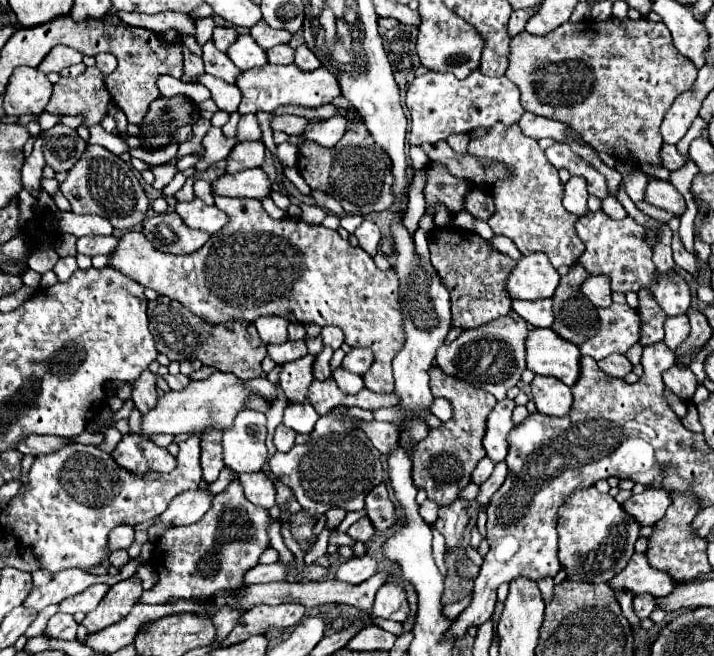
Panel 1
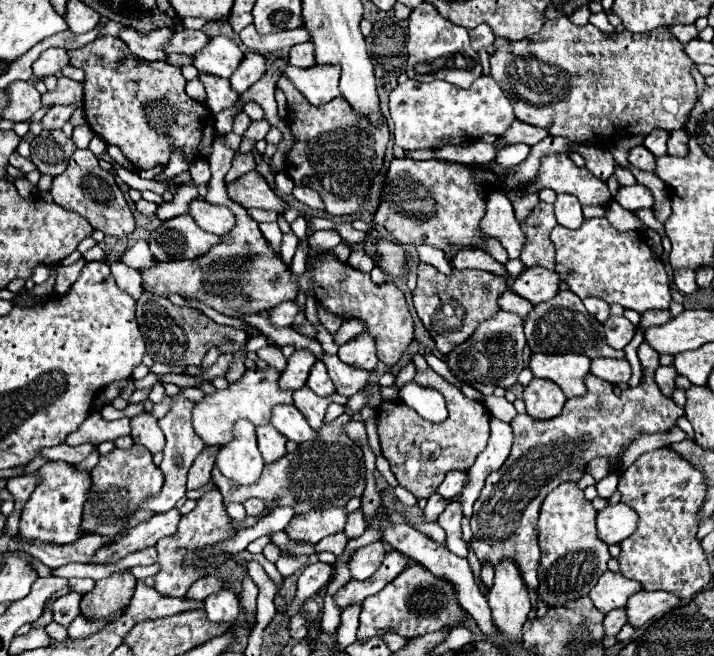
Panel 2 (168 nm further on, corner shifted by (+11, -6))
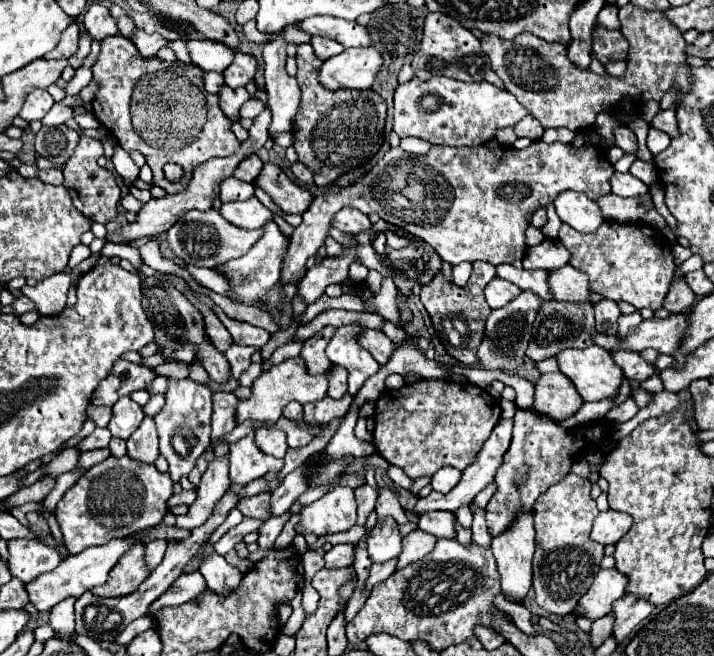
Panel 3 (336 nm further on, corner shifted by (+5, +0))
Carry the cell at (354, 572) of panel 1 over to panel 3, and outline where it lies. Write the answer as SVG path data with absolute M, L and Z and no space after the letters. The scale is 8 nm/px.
M386 518L382 524L376 524L374 530L370 532L366 546L368 546L368 556L374 564L378 562L388 562L392 558L396 558L402 550L400 546L400 532L398 532L398 524L394 522L394 518Z

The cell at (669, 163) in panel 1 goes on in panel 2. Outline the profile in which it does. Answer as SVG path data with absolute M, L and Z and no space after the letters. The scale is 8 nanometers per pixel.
M634 146L628 150L628 162L634 164L640 170L648 170L654 172L656 166L656 158L652 156L652 152L648 152L644 146Z

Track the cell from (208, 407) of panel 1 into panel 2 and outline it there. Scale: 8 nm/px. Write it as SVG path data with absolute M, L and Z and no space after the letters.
M266 366L264 370L260 368L252 368L246 370L246 374L242 376L240 382L230 384L228 390L218 390L214 394L206 394L206 398L202 402L196 404L194 414L192 414L192 422L194 428L198 432L198 436L208 444L208 446L220 446L220 444L228 444L234 438L234 424L240 418L250 420L254 426L262 426L262 424L270 424L270 416L272 416L272 408L278 404L292 404L292 390L280 390L278 386L280 380L280 372Z

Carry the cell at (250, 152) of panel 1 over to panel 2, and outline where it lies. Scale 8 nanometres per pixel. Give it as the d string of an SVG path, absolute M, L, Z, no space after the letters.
M250 152L244 154L244 156L236 154L236 156L234 156L234 162L232 162L232 168L230 168L228 174L226 174L226 182L230 184L230 182L234 182L236 178L240 178L242 174L252 172L254 168L256 168L256 162L254 162L254 156L252 156Z

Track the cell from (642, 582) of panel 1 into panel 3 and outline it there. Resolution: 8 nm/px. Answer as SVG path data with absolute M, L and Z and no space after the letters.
M604 568L596 574L594 584L578 604L586 618L596 620L606 616L612 610L612 604L622 596L626 596L626 576L616 568Z

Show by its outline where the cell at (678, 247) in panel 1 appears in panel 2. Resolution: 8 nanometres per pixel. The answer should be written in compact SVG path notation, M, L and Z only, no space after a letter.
M684 270L684 272L674 272L674 284L676 284L676 288L678 288L682 294L686 294L686 296L698 292L698 284L696 284L694 272L688 272L688 270Z

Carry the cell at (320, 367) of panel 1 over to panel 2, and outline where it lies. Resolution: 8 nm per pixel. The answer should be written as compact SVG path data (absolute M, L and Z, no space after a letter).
M320 360L314 364L314 368L312 368L310 376L308 376L308 386L318 396L330 396L336 390L334 384L332 384L332 380L330 380L330 376L328 376L328 372L326 372L326 368L324 368L324 364Z

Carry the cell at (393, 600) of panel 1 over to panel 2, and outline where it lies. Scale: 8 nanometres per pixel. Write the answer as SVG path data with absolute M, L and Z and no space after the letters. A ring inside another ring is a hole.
M414 564L406 568L392 584L388 584L384 590L380 590L374 596L368 596L368 600L362 602L360 612L360 626L358 626L358 640L372 638L372 636L384 636L386 632L396 632L408 640L424 636L428 632L450 632L454 626L460 626L466 620L466 612L460 606L456 598L454 584L448 584L448 580L442 580L428 572L422 564ZM416 594L416 612L410 608L410 600Z

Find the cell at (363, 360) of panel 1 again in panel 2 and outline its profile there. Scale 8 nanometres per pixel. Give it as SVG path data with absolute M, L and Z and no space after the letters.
M362 332L362 334L354 336L352 340L348 340L346 344L342 344L338 350L338 356L346 364L366 368L366 370L374 370L378 364L376 342L368 332Z

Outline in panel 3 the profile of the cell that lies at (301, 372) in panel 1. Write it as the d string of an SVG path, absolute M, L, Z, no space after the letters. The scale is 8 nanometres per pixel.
M326 326L318 334L314 334L312 338L308 338L304 342L300 356L302 356L304 364L306 364L308 374L322 374L322 372L326 372L326 368L330 368L330 360L326 358L324 348L326 348L332 332L334 332L334 328Z

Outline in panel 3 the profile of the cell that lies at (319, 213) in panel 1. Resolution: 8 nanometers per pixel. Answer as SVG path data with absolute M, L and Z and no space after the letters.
M342 208L334 216L332 226L340 228L340 230L346 230L348 234L360 234L360 232L366 232L366 230L372 228L368 216L362 214L360 210L356 210L356 208Z

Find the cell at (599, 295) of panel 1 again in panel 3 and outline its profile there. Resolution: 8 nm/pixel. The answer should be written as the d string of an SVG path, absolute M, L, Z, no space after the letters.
M600 300L594 304L596 310L596 330L602 334L616 334L618 330L618 304L614 300Z

